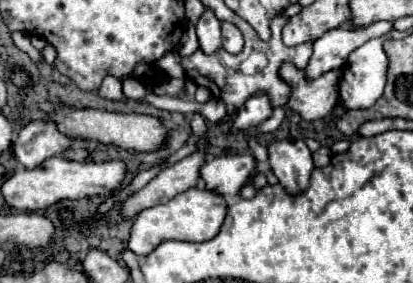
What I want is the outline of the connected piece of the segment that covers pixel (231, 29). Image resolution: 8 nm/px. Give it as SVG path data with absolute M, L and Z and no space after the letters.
M221 23L221 31L223 31L223 49L227 49L233 55L239 53L243 49L241 31L233 23Z

